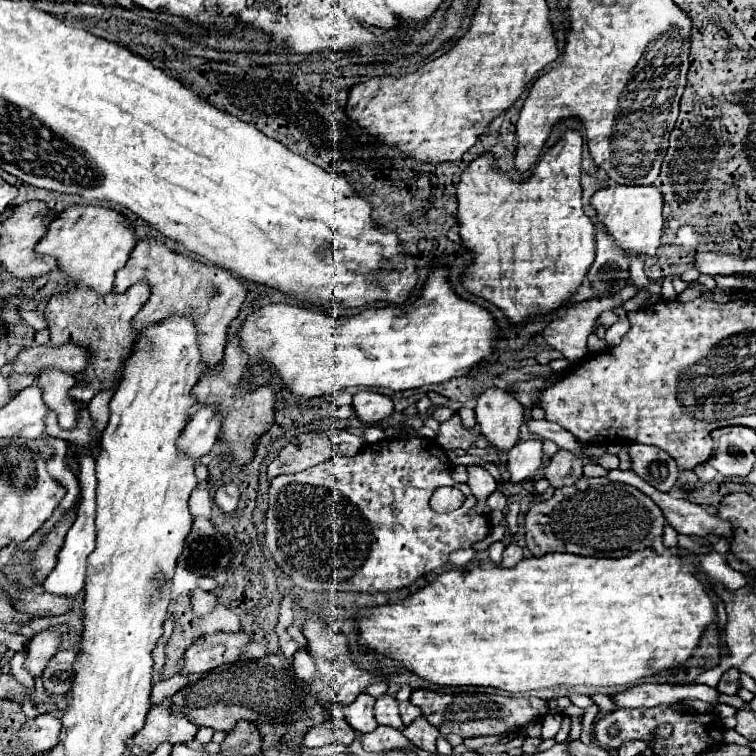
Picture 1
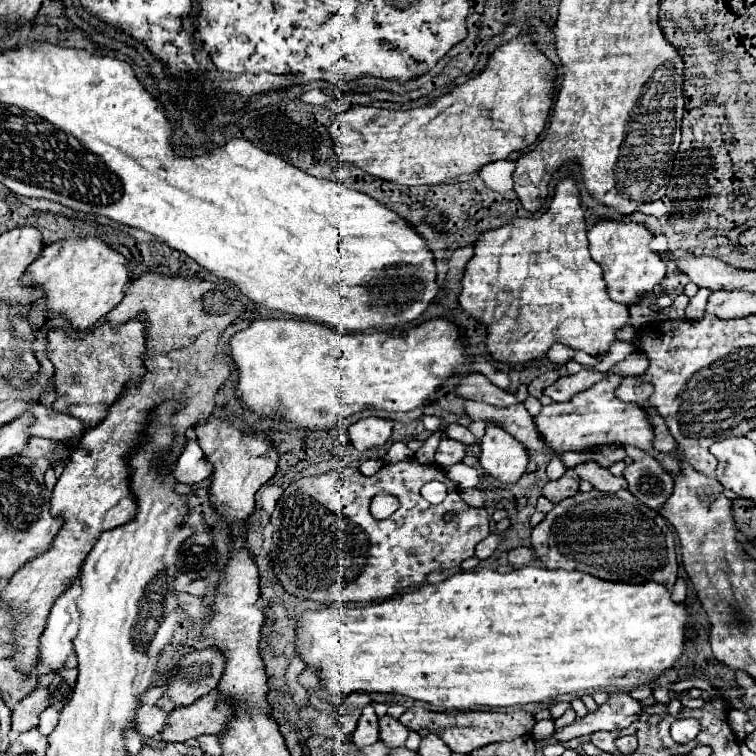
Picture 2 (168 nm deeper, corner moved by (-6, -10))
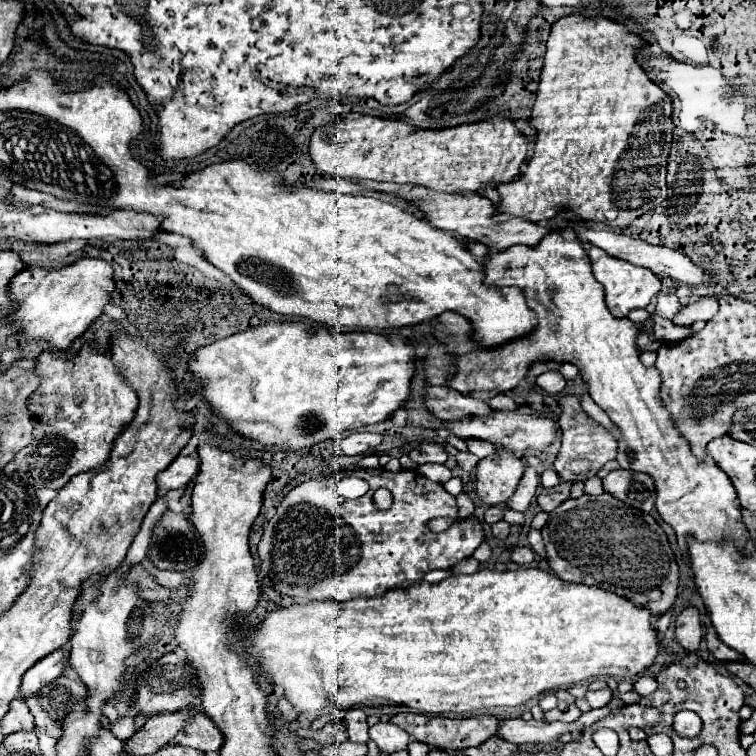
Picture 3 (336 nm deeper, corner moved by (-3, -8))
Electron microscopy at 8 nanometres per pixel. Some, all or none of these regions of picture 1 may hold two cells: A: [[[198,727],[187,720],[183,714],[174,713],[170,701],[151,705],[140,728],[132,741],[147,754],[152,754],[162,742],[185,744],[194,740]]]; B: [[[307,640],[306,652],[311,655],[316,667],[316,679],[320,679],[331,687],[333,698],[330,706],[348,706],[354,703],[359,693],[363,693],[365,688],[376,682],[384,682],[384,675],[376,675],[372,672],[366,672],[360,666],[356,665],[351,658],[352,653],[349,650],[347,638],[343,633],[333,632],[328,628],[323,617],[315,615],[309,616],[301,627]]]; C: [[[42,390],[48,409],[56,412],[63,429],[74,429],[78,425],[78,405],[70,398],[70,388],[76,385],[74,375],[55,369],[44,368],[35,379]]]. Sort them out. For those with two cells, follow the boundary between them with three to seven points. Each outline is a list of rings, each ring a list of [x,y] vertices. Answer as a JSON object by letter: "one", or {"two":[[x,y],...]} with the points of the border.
{"A":"one","B":"one","C":"one"}

